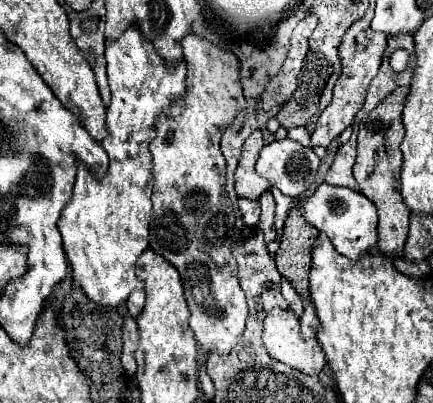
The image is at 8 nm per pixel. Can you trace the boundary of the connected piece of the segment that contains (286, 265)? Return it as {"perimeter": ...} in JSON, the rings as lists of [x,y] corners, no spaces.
{"perimeter":[[[292,210],[286,218],[280,248],[276,252],[278,272],[292,284],[304,302],[310,300],[308,292],[308,270],[310,270],[310,250],[316,240],[318,230],[308,224],[300,210]]]}

